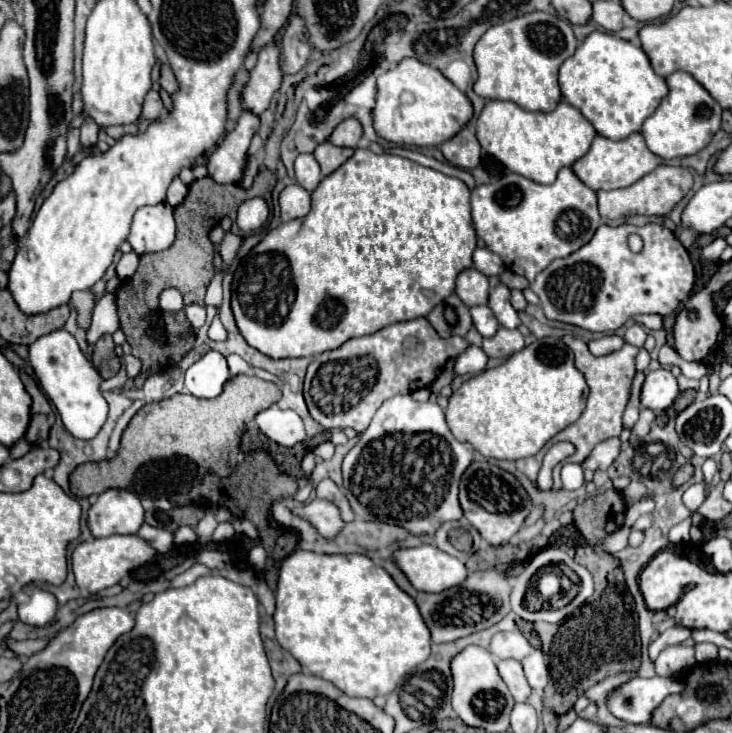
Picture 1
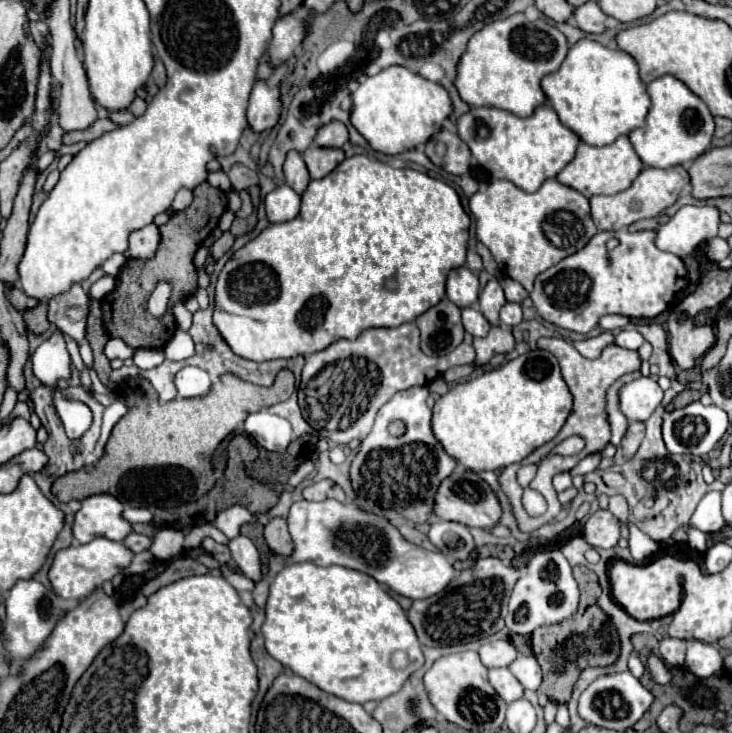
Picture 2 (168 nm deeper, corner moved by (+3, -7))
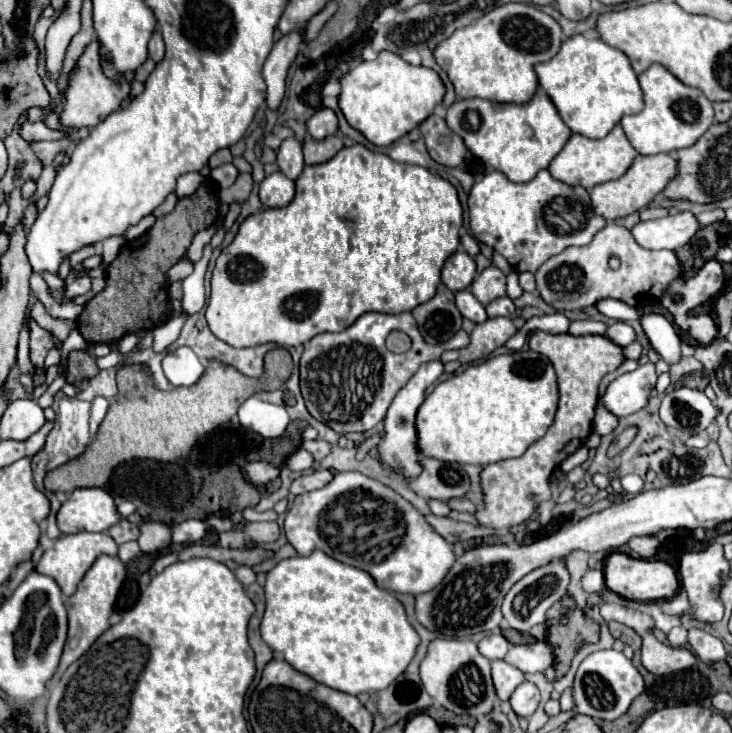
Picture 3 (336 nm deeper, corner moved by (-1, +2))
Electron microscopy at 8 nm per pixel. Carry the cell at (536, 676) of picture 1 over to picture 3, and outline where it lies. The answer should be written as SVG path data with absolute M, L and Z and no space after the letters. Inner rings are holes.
M536 641L530 645L514 645L504 661L520 669L522 673L538 673L554 663L554 649L548 641Z

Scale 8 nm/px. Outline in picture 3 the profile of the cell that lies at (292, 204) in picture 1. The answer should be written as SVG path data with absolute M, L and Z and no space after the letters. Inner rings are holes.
M276 171L260 181L258 197L264 207L284 207L294 199L294 181Z

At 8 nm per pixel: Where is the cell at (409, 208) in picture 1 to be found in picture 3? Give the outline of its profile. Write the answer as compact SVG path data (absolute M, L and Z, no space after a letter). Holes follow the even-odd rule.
M352 145L340 149L336 157L320 165L306 165L300 177L296 179L296 195L286 207L262 209L258 213L248 215L234 237L234 241L222 249L216 259L216 267L212 271L212 293L206 305L206 321L210 331L224 343L232 347L256 347L262 343L276 343L282 347L296 347L310 341L314 335L324 331L336 331L336 323L348 327L362 313L378 311L378 313L402 313L412 311L416 305L428 301L440 283L440 269L444 261L456 251L460 237L458 231L462 227L462 207L458 201L456 189L442 177L432 175L428 169L410 163L396 163L384 153L368 151L364 145Z

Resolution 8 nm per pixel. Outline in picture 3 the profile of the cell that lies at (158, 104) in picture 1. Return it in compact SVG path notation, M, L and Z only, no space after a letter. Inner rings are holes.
M90 41L84 47L84 53L80 55L80 59L76 61L72 73L68 75L68 85L62 89L62 111L58 113L60 125L62 127L74 127L74 129L82 129L82 127L96 127L100 121L104 121L112 111L116 111L122 103L124 97L128 97L130 93L130 85L124 79L124 75L120 75L118 81L110 79L100 65L100 43L98 41Z

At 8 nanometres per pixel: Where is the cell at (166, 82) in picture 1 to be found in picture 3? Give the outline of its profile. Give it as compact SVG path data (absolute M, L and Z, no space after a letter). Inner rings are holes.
M154 31L152 39L150 39L150 43L148 43L148 53L150 53L150 57L152 57L156 63L162 61L162 57L164 57L164 41L162 41L162 37L160 37L158 31Z

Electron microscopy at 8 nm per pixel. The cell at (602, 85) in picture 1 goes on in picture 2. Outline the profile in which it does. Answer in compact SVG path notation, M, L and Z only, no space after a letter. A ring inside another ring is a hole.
M590 38L578 40L562 66L542 78L542 90L552 102L564 126L580 136L582 142L592 146L608 146L620 134L644 126L652 100L648 98L646 84L640 80L636 60L624 50L608 48Z

